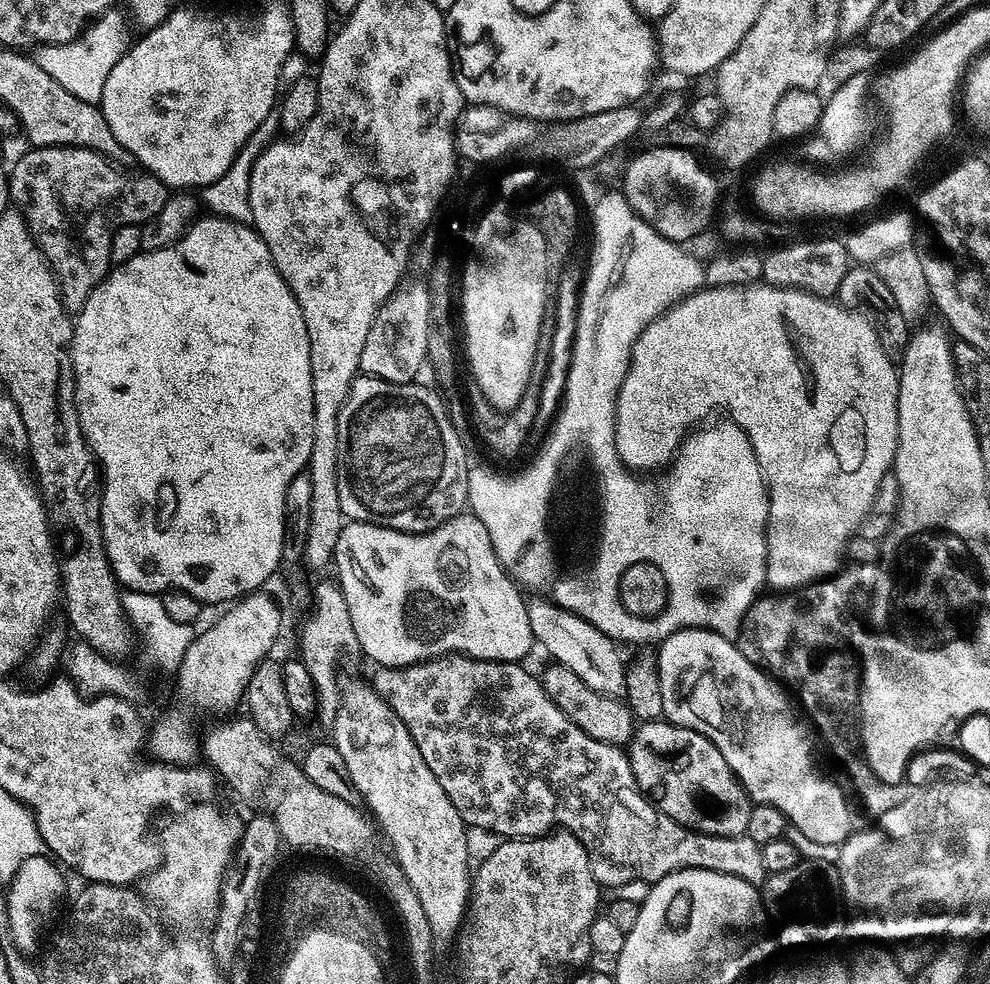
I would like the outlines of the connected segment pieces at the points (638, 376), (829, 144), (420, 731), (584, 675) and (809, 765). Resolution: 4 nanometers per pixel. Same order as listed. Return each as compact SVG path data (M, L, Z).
M761 282L761 283L758 283L758 284L743 284L743 285L742 285L742 286L722 286L722 287L721 287L721 288L709 288L709 287L707 287L707 286L705 286L705 287L703 287L703 288L701 288L701 289L700 289L700 291L698 291L698 292L695 292L695 294L693 294L693 296L687 296L687 297L686 297L686 299L684 299L684 300L681 300L681 301L680 301L680 303L679 303L679 304L676 304L676 305L675 305L675 306L674 306L674 307L672 307L672 308L671 308L671 309L670 309L670 310L666 310L666 311L665 311L665 312L664 312L664 313L662 313L662 314L661 314L661 316L659 316L659 317L658 317L658 318L654 318L654 322L650 322L650 326L646 326L646 330L642 330L642 334L641 334L641 335L640 335L640 336L639 336L639 337L638 337L638 339L637 339L637 340L636 340L636 341L635 341L635 342L634 342L634 346L633 346L633 347L632 347L632 357L631 357L631 358L630 358L630 366L629 366L629 367L628 367L628 369L627 369L627 370L626 370L626 378L625 378L625 379L624 379L624 381L623 381L623 382L622 382L622 386L621 386L621 387L620 387L620 393L619 393L619 394L618 394L618 398L617 398L617 399L616 399L616 452L617 452L617 453L618 453L618 454L619 454L619 456L620 456L620 462L621 462L621 464L623 464L623 465L624 465L624 467L625 467L625 468L627 468L627 469L629 469L629 470L631 470L631 471L632 471L632 472L633 472L633 473L636 473L636 474L652 474L652 473L655 473L655 472L656 472L656 471L657 471L657 470L664 470L664 469L667 469L667 467L668 467L668 465L669 465L669 464L671 464L671 463L672 463L672 461L673 461L673 459L674 459L674 457L675 457L675 455L676 455L676 453L677 453L677 452L679 452L679 450L680 450L680 445L681 445L681 444L683 444L683 443L684 443L684 441L685 441L685 439L686 439L686 437L687 437L687 436L688 436L688 435L689 435L689 433L691 433L691 432L692 432L692 431L693 431L693 429L695 429L695 428L696 428L696 427L697 427L697 425L699 425L699 424L700 424L700 423L701 423L701 422L704 422L704 421L700 421L700 422L699 422L699 420L704 420L704 419L706 419L706 418L707 418L707 416L708 416L708 415L710 415L710 414L711 414L711 412L716 412L716 411L718 411L718 410L719 410L719 408L721 408L721 410L722 410L722 411L724 411L724 412L725 412L725 414L726 414L726 415L728 415L728 416L725 416L725 417L727 417L727 419L728 419L728 420L729 420L729 421L731 421L731 423L734 423L734 424L736 424L736 425L737 425L737 426L738 426L738 427L739 427L739 428L740 428L740 429L741 429L741 430L742 430L742 431L744 431L744 432L745 432L745 433L746 433L746 435L747 435L747 436L748 436L748 441L749 441L749 442L750 442L750 446L751 446L751 447L752 447L752 449L753 449L753 450L754 450L754 454L755 454L755 455L756 455L756 461L757 461L757 462L758 462L758 466L759 466L759 467L760 467L760 472L761 472L761 474L762 474L762 475L764 475L764 483L765 483L765 485L766 485L766 487L767 487L767 489L768 489L768 525L767 525L767 526L766 526L766 570L765 570L765 571L764 571L764 578L765 578L765 581L766 581L766 584L767 584L767 587L768 587L768 588L769 588L769 589L771 589L771 591L772 591L772 592L773 592L773 593L776 593L776 594L779 594L779 593L781 593L781 592L793 592L793 591L794 591L794 589L795 589L795 588L805 588L805 586L807 586L807 584L816 584L816 583L818 583L818 582L819 582L819 581L820 581L820 580L827 580L827 579L828 579L828 577L830 577L830 576L832 576L832 575L834 575L834 573L835 573L835 572L838 572L838 571L840 571L840 569L841 569L841 567L842 567L842 565L843 565L843 564L844 564L844 563L845 563L845 560L846 560L846 553L847 553L847 551L848 551L848 544L849 544L849 542L851 542L851 540L853 540L853 539L854 539L854 537L855 537L855 536L856 536L856 535L857 535L857 533L859 533L859 531L860 531L860 523L861 523L861 522L862 522L862 518L866 518L866 514L867 514L867 513L868 513L868 511L869 511L869 510L870 510L870 506L874 506L874 494L878 494L878 482L882 482L882 478L883 478L883 477L884 477L884 476L885 476L885 475L886 475L886 474L887 474L887 473L888 473L888 471L890 471L890 469L891 469L891 468L892 468L892 467L893 467L893 464L894 464L894 461L895 461L895 459L896 459L896 443L897 443L897 442L898 442L898 390L899 390L899 389L900 389L900 373L899 373L899 371L898 371L898 368L897 368L897 365L896 365L896 364L895 364L895 363L894 363L894 362L893 362L893 360L892 360L892 359L890 359L890 358L889 358L889 357L888 357L888 355L887 355L887 354L886 354L886 350L882 350L882 342L878 342L878 334L877 334L877 333L876 333L876 331L875 331L875 330L874 330L874 326L873 326L873 325L872 325L872 323L871 323L871 322L870 322L870 321L868 321L868 317L866 317L866 316L863 316L863 314L861 314L861 312L858 312L858 311L856 311L856 309L854 309L854 308L845 308L845 307L844 307L844 305L843 305L843 304L841 304L841 303L839 303L839 302L837 302L837 301L836 301L836 300L835 300L835 299L832 299L832 298L829 298L829 297L827 297L827 296L815 296L815 295L814 295L814 294L810 294L810 293L809 293L809 292L803 292L803 291L802 291L802 290L798 290L798 289L797 289L797 288L780 288L780 287L778 287L778 285L776 285L776 284L770 284L770 283L767 283L767 282Z
M867 73L849 78L825 101L822 118L816 130L801 143L801 157L807 163L814 166L836 166L861 146L872 126L872 116L867 104L870 78Z
M449 654L447 656L436 656L432 660L423 660L421 664L407 664L405 668L382 668L377 667L376 677L371 678L370 684L394 710L398 718L405 723L406 729L410 732L415 746L434 772L434 777L442 784L442 789L446 792L446 797L454 804L458 814L464 819L468 826L473 829L485 828L488 832L497 832L500 838L523 838L526 836L542 836L549 830L560 829L565 832L572 832L582 842L582 846L588 855L590 870L594 874L597 884L605 889L627 885L632 886L635 880L648 880L655 882L661 880L666 874L677 872L683 868L701 868L702 870L718 870L718 874L734 874L734 878L742 878L746 882L760 886L768 879L769 874L766 866L762 862L762 850L760 844L754 842L746 834L743 836L711 836L705 832L695 832L692 828L682 826L674 822L665 812L661 812L643 792L636 786L636 779L632 773L632 767L628 761L625 749L615 744L598 742L598 738L590 738L546 694L543 683L536 680L524 669L523 663L502 662L501 660L471 660L469 656L459 654Z
M543 595L528 600L530 614L530 630L532 639L552 655L557 664L566 666L590 686L590 690L601 692L607 696L619 697L625 691L625 661L620 661L617 641L611 640L602 630L598 630L590 622L586 622L578 614L558 606L550 598Z
M683 628L663 637L658 647L660 649L654 652L657 678L668 723L694 730L714 742L722 758L726 758L726 766L730 766L733 774L740 779L749 800L782 810L789 825L797 828L810 843L843 844L854 831L845 789L840 789L820 769L816 761L817 737L811 727L808 729L800 725L801 713L785 685L769 675L757 661L746 658L733 641L710 628Z

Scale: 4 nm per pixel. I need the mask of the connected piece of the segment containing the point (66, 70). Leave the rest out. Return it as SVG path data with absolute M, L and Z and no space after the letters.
M105 14L89 23L76 39L65 44L46 44L34 52L34 58L58 86L63 86L74 98L82 98L82 102L99 105L102 89L106 87L106 78L110 78L110 70L119 62L121 53L125 51L124 24L115 20L112 14Z

